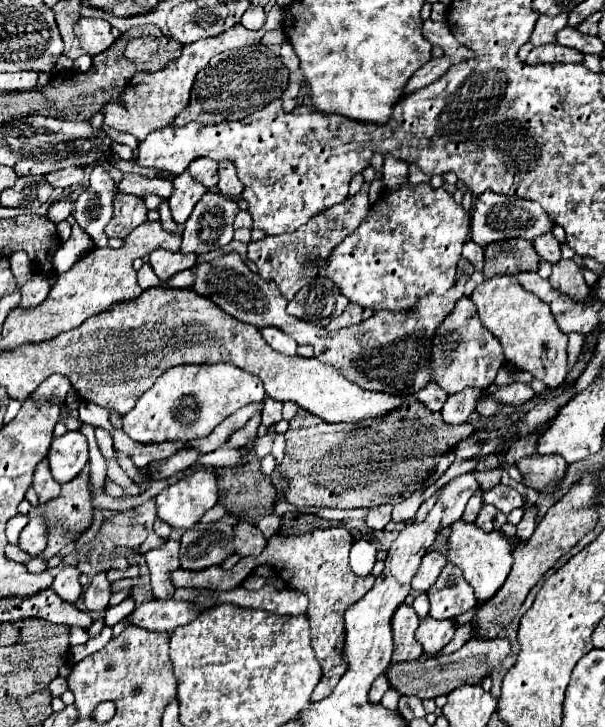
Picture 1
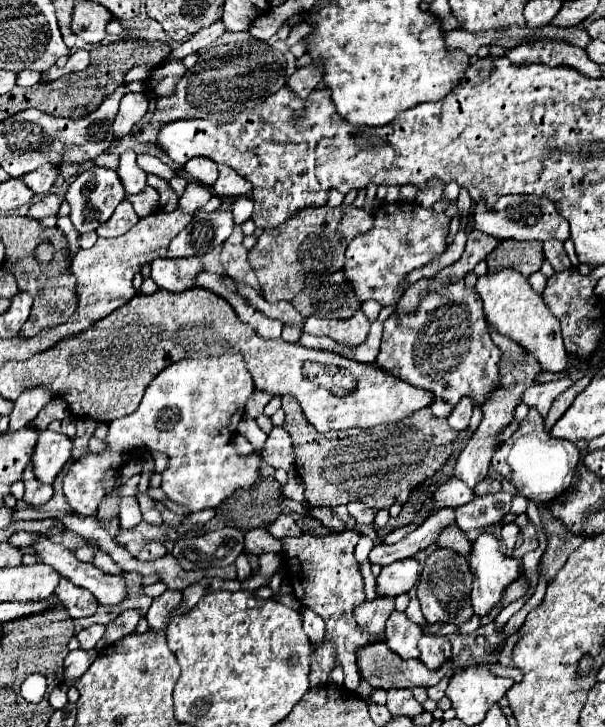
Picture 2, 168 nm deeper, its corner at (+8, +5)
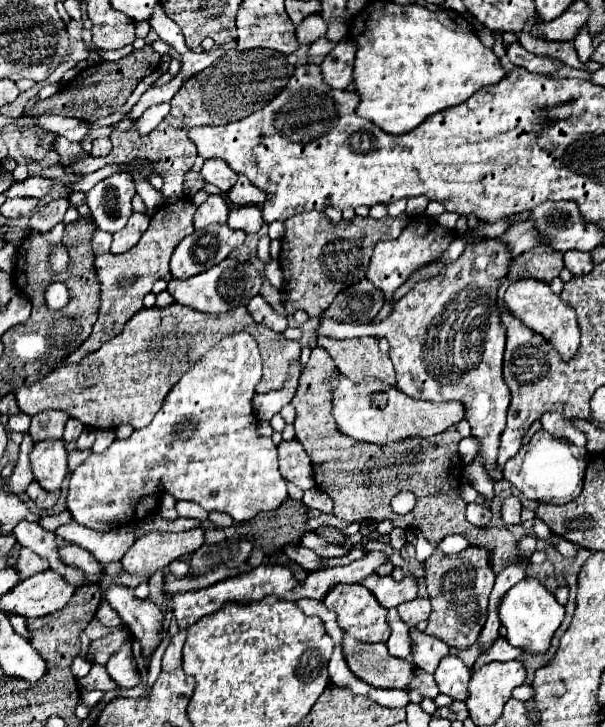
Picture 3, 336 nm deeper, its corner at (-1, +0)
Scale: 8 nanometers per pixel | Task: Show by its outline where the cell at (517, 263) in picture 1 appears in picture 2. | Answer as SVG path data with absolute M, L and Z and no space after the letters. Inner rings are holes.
M501 241L493 253L487 257L487 265L491 273L497 273L501 269L513 267L525 277L537 273L545 261L543 255L543 243L541 241Z

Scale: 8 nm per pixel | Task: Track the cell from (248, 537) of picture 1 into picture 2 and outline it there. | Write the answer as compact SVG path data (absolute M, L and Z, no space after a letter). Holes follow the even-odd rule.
M253 529L245 535L245 549L253 555L261 555L261 553L281 553L283 551L283 543L281 539L275 539L269 535L269 531L265 529Z

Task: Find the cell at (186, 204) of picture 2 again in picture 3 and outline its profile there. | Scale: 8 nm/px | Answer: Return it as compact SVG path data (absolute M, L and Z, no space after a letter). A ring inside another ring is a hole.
M212 194L204 204L198 206L196 214L194 214L194 228L196 230L202 230L206 228L208 224L214 224L214 222L226 222L226 216L228 216L228 204L222 196L216 196Z

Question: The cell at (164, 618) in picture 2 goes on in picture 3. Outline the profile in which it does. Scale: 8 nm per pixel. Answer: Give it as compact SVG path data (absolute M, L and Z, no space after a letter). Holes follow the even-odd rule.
M178 628L176 634L172 634L170 638L170 644L162 656L162 668L172 672L176 668L182 666L182 646L184 646L184 640L186 640L186 628Z

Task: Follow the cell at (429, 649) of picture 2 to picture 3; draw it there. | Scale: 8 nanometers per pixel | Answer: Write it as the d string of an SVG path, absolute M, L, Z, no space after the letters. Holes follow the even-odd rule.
M448 654L440 660L440 666L434 672L434 680L442 694L452 696L454 700L466 700L470 668L454 654Z

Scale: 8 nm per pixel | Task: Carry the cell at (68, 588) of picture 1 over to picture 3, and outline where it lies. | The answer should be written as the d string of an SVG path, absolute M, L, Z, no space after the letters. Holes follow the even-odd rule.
M100 602L98 610L96 610L96 620L100 620L108 628L118 628L122 622L118 618L118 614L114 612L114 608L110 608L110 604L106 604L106 602Z

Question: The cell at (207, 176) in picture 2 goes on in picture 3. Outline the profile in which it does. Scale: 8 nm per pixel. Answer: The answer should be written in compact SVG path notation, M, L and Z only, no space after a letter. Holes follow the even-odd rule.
M210 158L202 166L202 178L214 186L218 186L222 192L228 192L228 188L234 186L236 174L228 168L228 164L220 158Z

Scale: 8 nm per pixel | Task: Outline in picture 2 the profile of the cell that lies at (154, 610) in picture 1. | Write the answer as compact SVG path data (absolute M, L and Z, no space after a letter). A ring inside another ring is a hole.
M135 609L123 611L117 619L113 619L113 621L107 625L107 629L105 629L105 633L103 633L103 639L97 641L95 649L97 649L97 651L103 651L105 647L109 647L109 645L113 645L115 641L123 639L125 635L133 633L133 631L135 631L135 625L139 623L139 619L141 619L139 611L135 611Z

